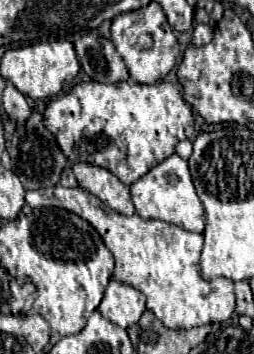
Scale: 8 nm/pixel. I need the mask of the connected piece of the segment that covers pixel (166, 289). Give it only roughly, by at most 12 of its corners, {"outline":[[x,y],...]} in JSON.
{"outline":[[53,186],[31,208],[87,220],[167,326],[225,322],[233,280],[203,280],[203,236],[109,216],[93,194]]}

